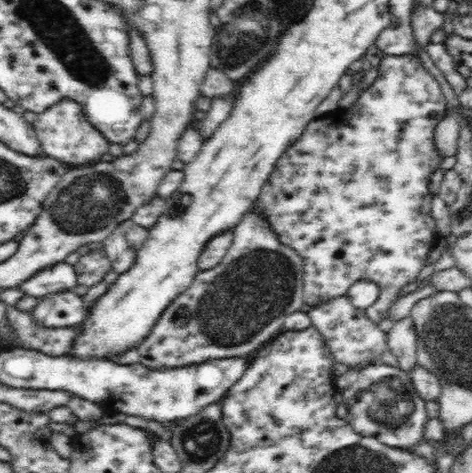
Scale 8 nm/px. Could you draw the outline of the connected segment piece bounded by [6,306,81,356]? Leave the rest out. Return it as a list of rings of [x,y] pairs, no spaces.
[[[8,306],[6,319],[13,327],[13,334],[19,346],[34,349],[50,356],[64,356],[68,348],[72,348],[72,340],[76,340],[81,332],[79,328],[46,328],[34,320],[30,311],[20,311],[15,306]]]

